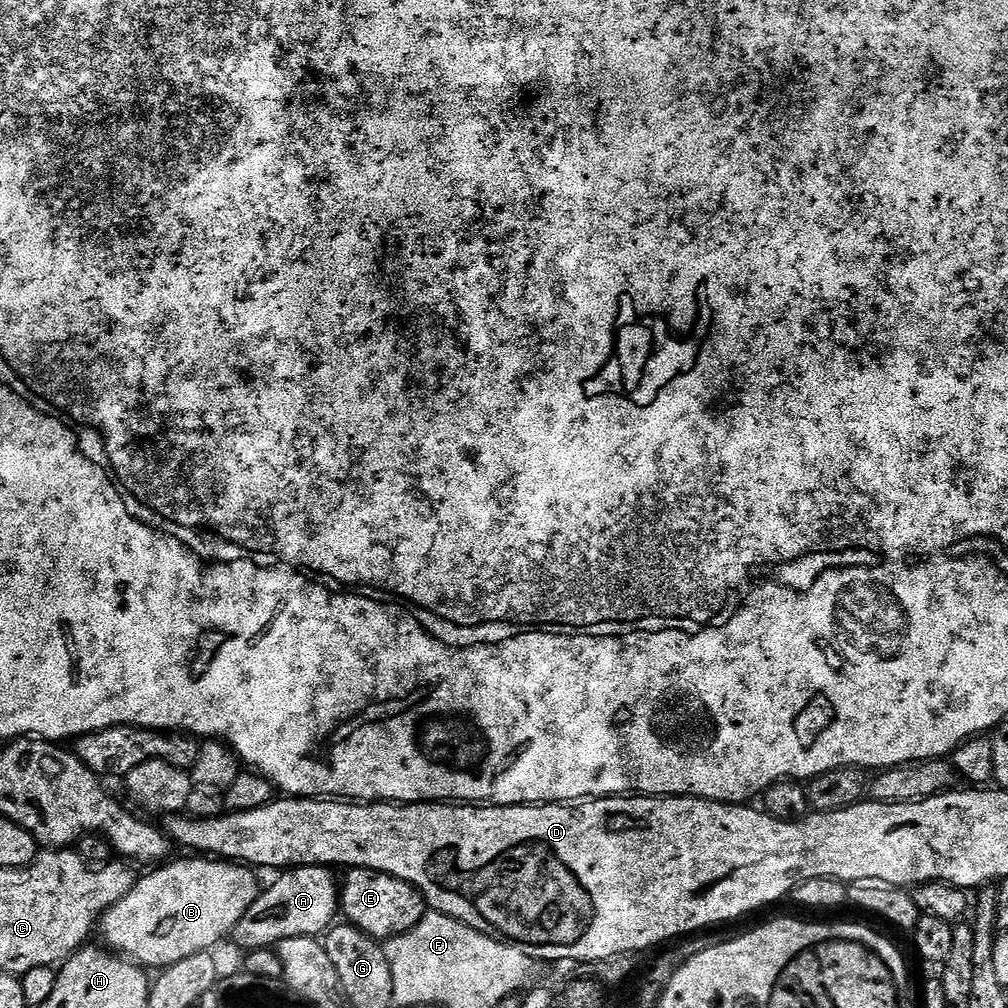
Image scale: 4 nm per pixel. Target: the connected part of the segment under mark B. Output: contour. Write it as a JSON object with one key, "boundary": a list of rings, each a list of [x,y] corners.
{"boundary":[[[192,858],[176,860],[157,867],[149,876],[141,875],[136,885],[119,902],[109,908],[102,917],[104,940],[111,951],[143,966],[145,969],[163,970],[182,958],[190,958],[195,952],[215,949],[215,944],[225,936],[231,937],[242,914],[250,910],[258,895],[257,873],[240,862],[223,858]]]}

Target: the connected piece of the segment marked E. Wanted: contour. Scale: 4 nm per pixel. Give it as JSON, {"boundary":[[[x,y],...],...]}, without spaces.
{"boundary":[[[354,868],[345,876],[348,877],[342,880],[342,887],[339,889],[339,911],[347,923],[360,928],[372,939],[387,942],[394,936],[404,935],[418,926],[425,916],[424,895],[413,884],[369,868]]]}

